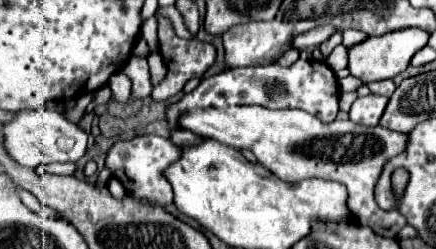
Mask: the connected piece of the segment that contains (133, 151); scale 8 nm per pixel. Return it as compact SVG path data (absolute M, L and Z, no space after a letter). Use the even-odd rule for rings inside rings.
M141 134L127 142L117 142L109 154L107 154L107 166L113 172L113 176L123 182L127 192L131 192L137 198L147 198L151 202L157 202L161 206L167 206L173 202L173 188L169 180L165 178L165 168L175 164L181 158L181 148L175 146L171 140L157 136L157 134Z

